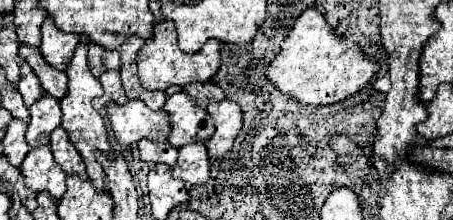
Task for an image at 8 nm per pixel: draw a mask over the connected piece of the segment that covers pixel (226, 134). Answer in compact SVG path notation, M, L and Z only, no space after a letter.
M231 99L209 103L207 111L211 113L211 117L215 121L215 135L205 143L209 157L213 157L213 159L223 157L233 147L233 141L235 141L237 133L241 131L243 111Z

